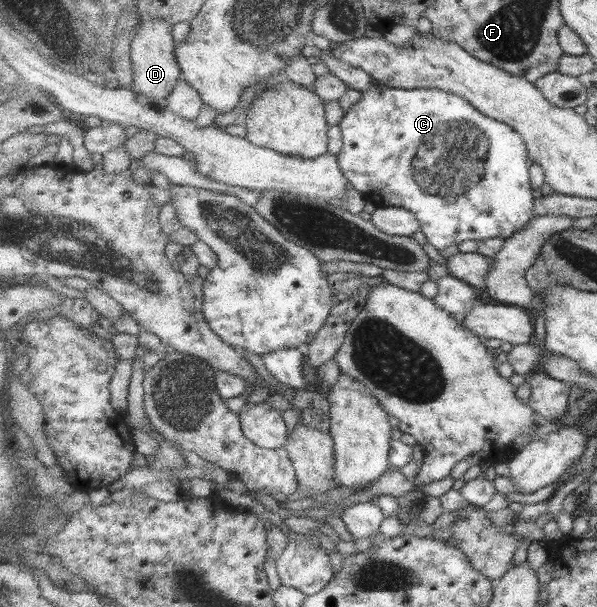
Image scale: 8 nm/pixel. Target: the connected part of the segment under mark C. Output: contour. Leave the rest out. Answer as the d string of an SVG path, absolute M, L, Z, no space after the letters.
M374 85L357 102L352 110L345 113L339 122L343 134L344 146L337 154L342 172L349 178L356 190L359 190L368 202L372 202L376 207L398 207L405 208L416 214L421 222L421 231L426 236L428 242L439 252L452 246L459 245L465 240L484 240L487 238L502 238L502 242L516 234L518 230L524 228L535 216L533 214L534 189L531 185L531 163L529 158L529 146L525 138L513 127L498 119L490 118L482 111L474 108L464 98L452 94L445 90L421 89L408 90L402 87L389 87L388 85Z

